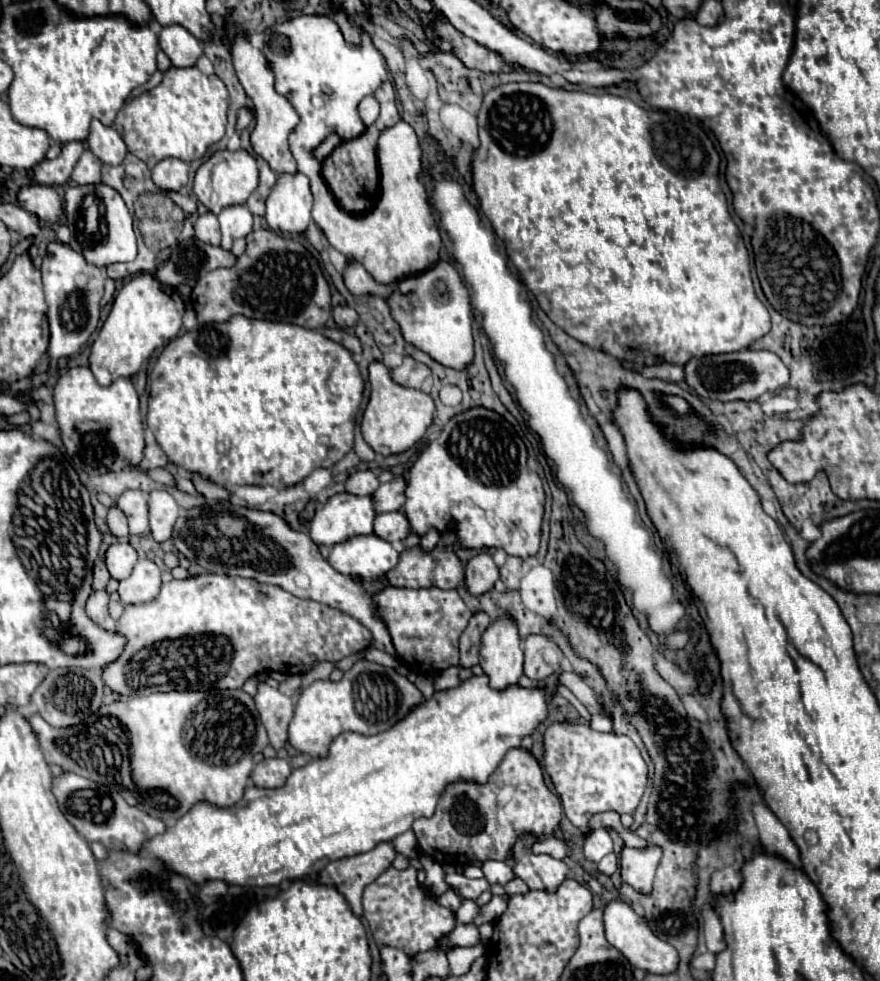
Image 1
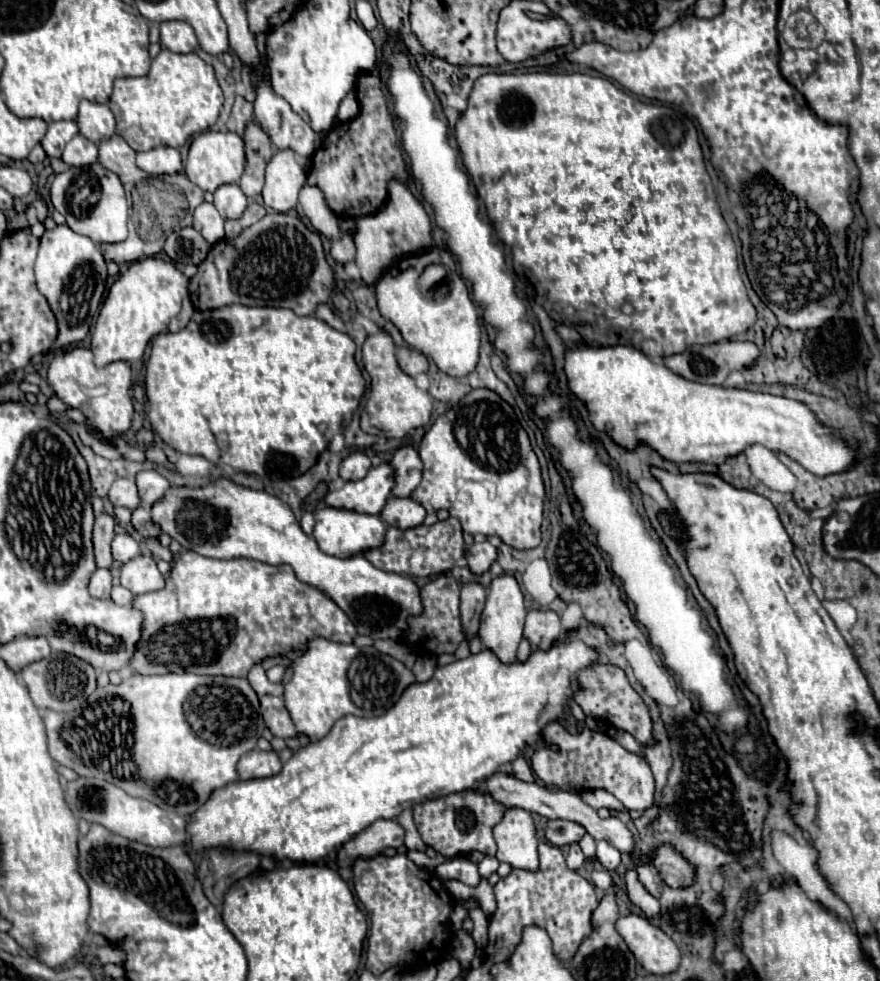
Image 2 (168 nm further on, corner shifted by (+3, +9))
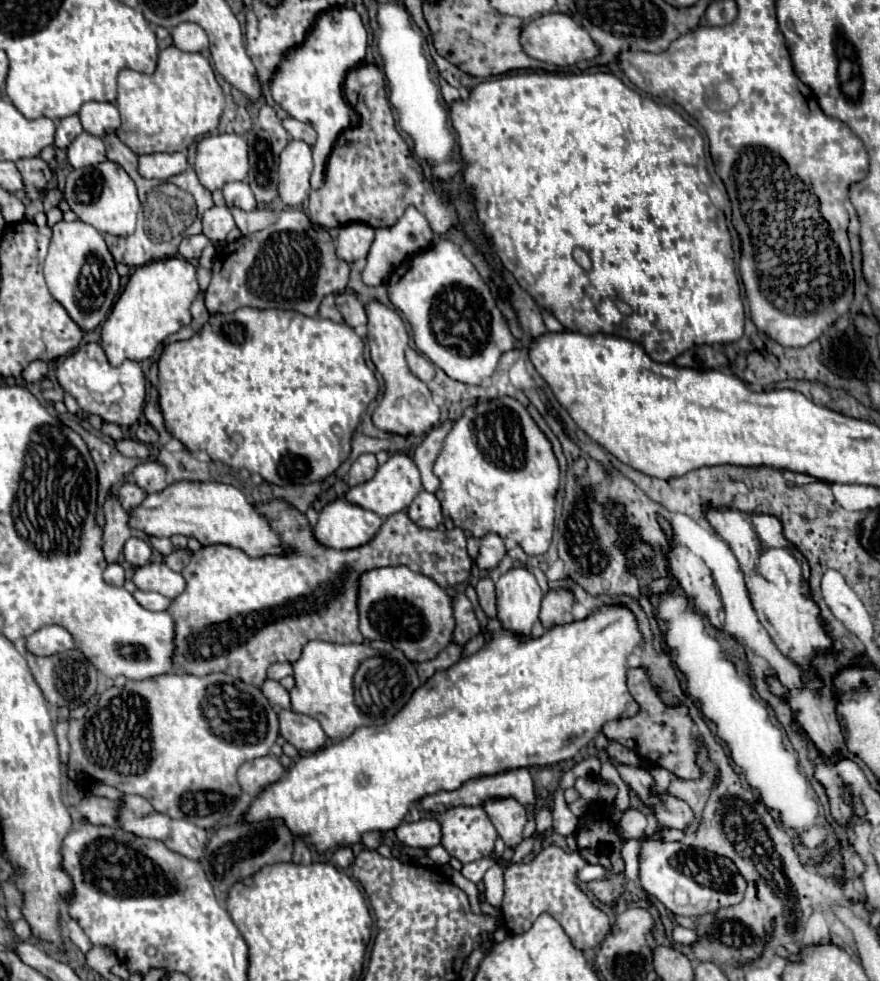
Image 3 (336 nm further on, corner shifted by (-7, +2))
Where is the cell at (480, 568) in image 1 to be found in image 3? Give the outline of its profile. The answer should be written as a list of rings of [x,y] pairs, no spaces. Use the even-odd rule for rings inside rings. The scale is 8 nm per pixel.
[[[490,533],[490,535],[486,535],[486,537],[482,539],[482,547],[480,547],[476,565],[478,565],[482,571],[496,569],[498,563],[504,559],[504,555],[506,555],[504,541],[502,541],[500,537],[496,537],[494,533]]]

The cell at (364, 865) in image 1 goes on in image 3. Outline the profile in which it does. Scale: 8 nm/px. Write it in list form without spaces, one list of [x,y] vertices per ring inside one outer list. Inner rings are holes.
[[[420,819],[416,823],[400,823],[396,827],[396,837],[408,847],[430,849],[440,843],[440,825],[432,819]]]

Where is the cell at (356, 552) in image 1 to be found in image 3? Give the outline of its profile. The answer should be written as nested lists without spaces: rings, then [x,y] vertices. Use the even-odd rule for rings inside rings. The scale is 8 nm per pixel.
[[[344,499],[328,503],[318,517],[314,537],[330,549],[354,549],[372,541],[384,519]]]

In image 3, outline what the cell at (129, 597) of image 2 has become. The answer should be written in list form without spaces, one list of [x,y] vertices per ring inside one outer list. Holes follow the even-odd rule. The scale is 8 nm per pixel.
[[[136,591],[134,599],[148,611],[158,611],[158,593],[144,593],[144,591]]]

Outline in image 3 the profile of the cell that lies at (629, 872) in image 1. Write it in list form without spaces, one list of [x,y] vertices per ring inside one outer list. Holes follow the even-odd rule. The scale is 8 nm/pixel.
[[[678,925],[678,927],[674,927],[674,931],[672,931],[672,939],[674,939],[676,943],[690,945],[690,943],[696,943],[696,931]]]

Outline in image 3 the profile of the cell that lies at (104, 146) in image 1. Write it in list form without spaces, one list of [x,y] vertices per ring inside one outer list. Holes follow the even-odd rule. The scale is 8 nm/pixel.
[[[84,103],[78,117],[84,131],[92,133],[94,137],[104,137],[120,127],[120,113],[114,103]]]

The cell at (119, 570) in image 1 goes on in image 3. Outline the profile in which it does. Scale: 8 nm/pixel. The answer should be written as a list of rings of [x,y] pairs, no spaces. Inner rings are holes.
[[[130,537],[124,545],[124,557],[130,565],[134,567],[142,567],[146,563],[150,563],[150,557],[152,557],[152,547],[146,539],[140,539],[140,537]]]

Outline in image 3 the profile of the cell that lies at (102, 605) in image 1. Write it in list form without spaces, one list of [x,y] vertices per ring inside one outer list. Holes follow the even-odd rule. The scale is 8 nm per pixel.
[[[118,563],[108,565],[106,571],[104,571],[104,581],[106,581],[108,585],[122,587],[122,585],[124,585],[124,569],[122,569]]]

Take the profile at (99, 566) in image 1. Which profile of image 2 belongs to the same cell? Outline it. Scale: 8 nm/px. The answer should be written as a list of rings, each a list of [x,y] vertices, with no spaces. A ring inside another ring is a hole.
[[[102,514],[96,518],[94,524],[94,554],[96,554],[96,566],[112,566],[112,554],[110,554],[110,542],[114,538],[114,526],[116,520],[110,514]]]

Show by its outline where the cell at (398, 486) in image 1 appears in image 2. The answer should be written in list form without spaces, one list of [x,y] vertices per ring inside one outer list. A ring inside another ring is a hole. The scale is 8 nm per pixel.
[[[402,446],[392,456],[392,466],[396,468],[396,486],[394,496],[406,498],[422,480],[422,460],[414,446]]]

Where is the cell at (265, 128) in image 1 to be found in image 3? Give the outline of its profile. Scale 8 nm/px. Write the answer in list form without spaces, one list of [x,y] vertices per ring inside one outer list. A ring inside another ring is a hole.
[[[286,117],[286,119],[282,119],[282,127],[290,133],[292,139],[306,141],[310,147],[316,143],[316,131],[310,123],[302,123],[302,121],[296,121],[292,117]]]

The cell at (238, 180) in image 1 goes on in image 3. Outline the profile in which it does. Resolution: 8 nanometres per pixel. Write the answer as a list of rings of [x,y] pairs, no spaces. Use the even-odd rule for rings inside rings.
[[[236,133],[208,135],[198,143],[194,171],[208,191],[248,177],[248,143]]]

